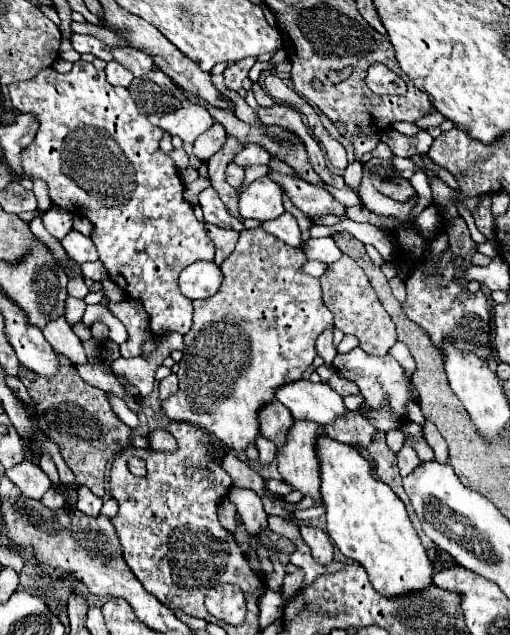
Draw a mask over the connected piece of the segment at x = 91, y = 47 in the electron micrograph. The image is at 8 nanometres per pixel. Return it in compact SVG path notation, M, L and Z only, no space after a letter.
M73 33L71 35L71 43L73 43L75 51L79 51L79 53L91 53L91 55L103 59L103 61L111 61L113 59L111 49L105 43L101 43L99 39L91 37L91 35L77 35L77 33Z

